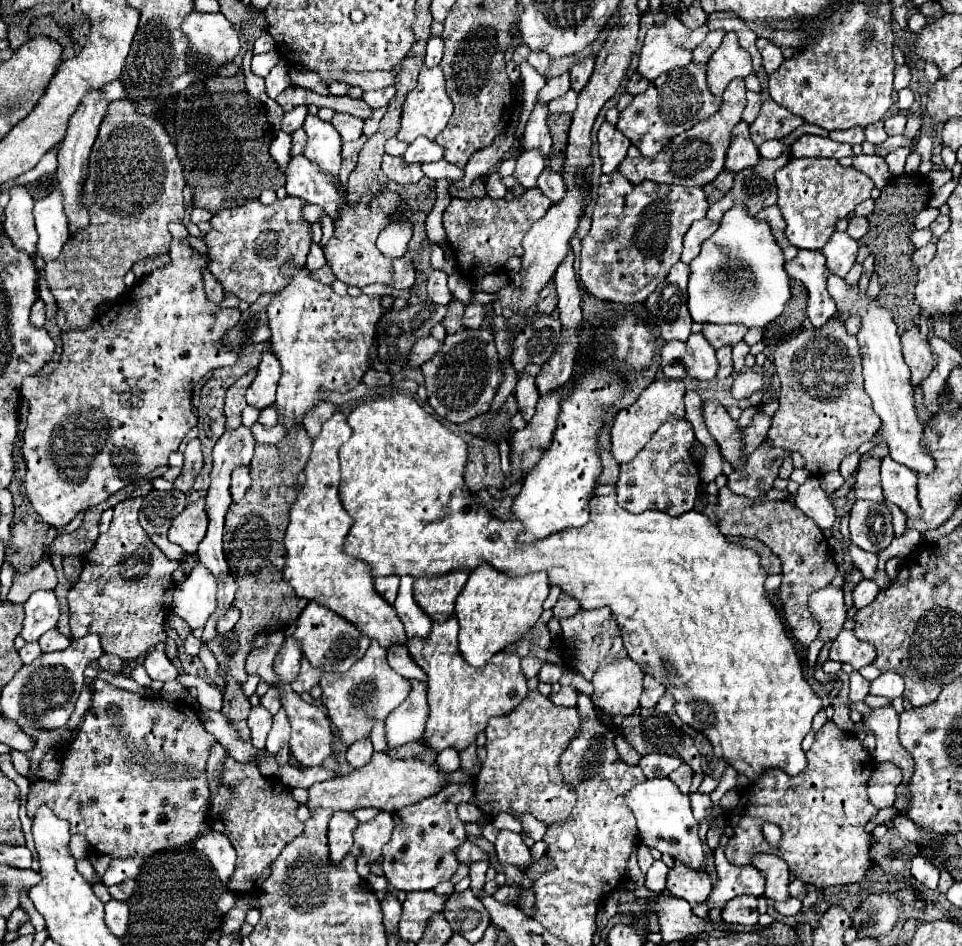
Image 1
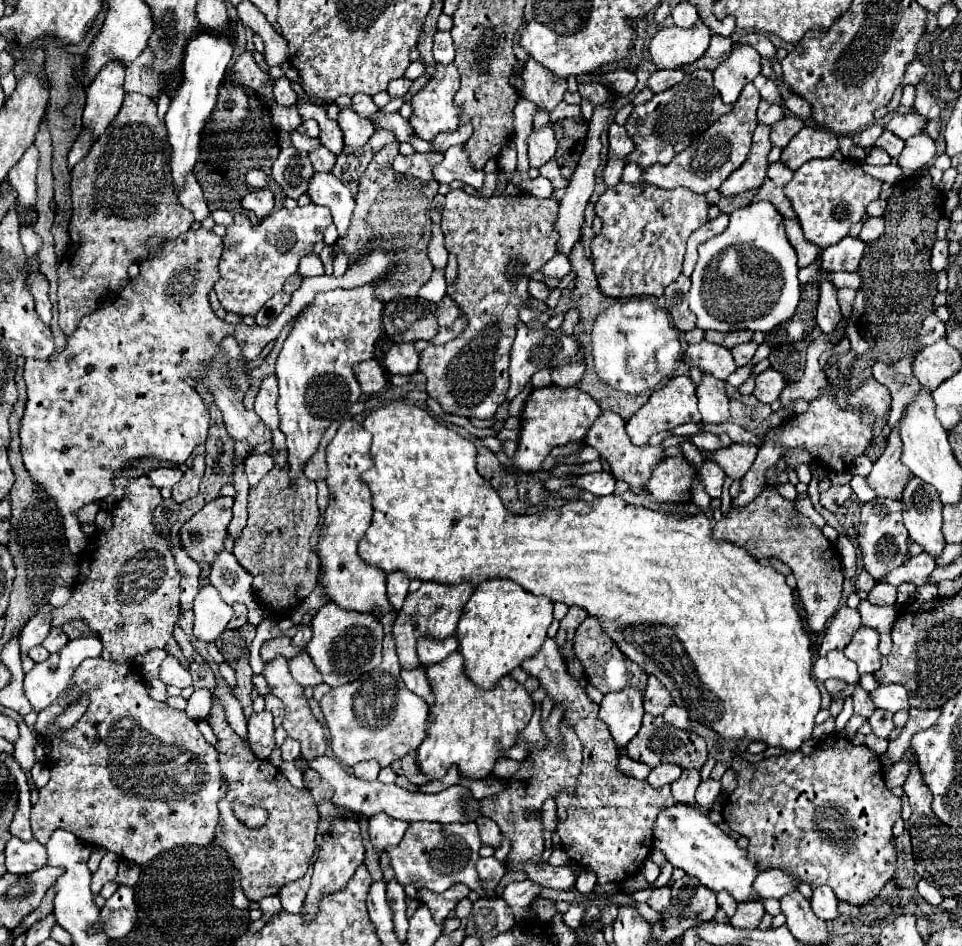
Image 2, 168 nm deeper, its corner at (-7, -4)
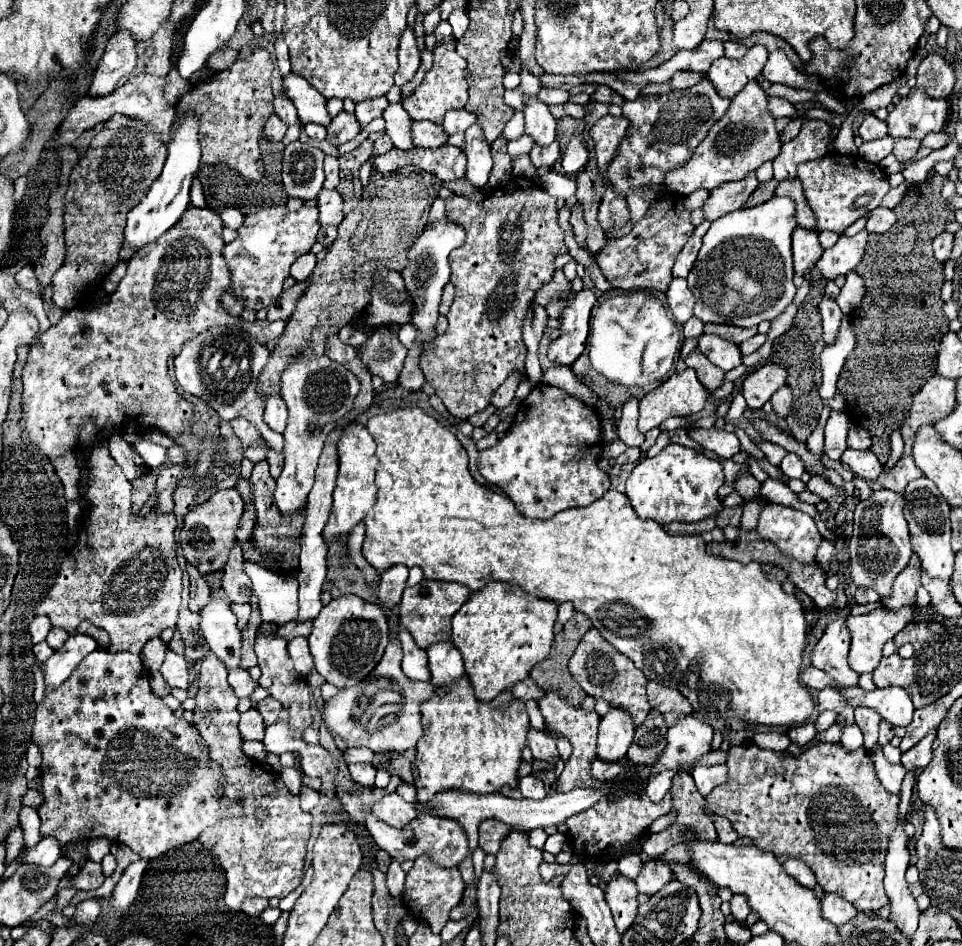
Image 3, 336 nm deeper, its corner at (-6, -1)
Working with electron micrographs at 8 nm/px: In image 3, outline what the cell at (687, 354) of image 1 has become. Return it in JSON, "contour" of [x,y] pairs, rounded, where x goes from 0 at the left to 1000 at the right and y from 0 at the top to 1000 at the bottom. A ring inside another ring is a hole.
{"contour":[[[730,354],[726,358],[723,369],[728,373],[736,375],[736,379],[753,392],[759,392],[771,384],[771,375],[769,375],[767,365],[761,360],[755,360],[755,358],[746,358],[742,354]]]}

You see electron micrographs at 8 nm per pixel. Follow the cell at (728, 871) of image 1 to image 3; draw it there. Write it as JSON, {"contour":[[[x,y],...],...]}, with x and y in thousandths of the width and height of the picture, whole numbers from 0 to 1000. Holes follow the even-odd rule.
{"contour":[[[819,908],[819,910],[815,910],[813,916],[815,916],[815,921],[817,921],[823,929],[827,929],[834,938],[846,940],[848,929],[846,929],[846,925],[844,925],[844,921],[842,921],[842,916],[840,916],[838,912],[834,912],[832,908]]]}

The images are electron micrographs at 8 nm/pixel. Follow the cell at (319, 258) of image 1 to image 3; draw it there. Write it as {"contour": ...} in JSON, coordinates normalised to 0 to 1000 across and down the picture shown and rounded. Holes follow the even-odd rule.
{"contour":[[[318,267],[318,270],[312,270],[312,274],[308,274],[301,282],[301,291],[308,295],[308,297],[316,297],[324,284],[328,280],[328,270],[326,267]]]}

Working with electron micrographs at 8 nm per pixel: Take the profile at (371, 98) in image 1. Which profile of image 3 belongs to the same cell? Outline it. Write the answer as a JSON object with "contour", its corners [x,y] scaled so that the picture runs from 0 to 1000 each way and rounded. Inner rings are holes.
{"contour":[[[424,29],[416,43],[416,71],[414,77],[410,77],[410,90],[418,92],[420,88],[424,88],[432,79],[435,71],[437,71],[437,56],[432,52],[430,33]]]}

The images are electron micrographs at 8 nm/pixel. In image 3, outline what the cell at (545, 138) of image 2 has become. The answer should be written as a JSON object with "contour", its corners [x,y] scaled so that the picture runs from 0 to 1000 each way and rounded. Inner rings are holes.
{"contour":[[[557,103],[547,105],[545,124],[547,124],[547,143],[551,143],[555,147],[555,151],[559,151],[561,155],[570,155],[578,145],[576,143],[578,126],[572,122],[570,111],[559,107]]]}

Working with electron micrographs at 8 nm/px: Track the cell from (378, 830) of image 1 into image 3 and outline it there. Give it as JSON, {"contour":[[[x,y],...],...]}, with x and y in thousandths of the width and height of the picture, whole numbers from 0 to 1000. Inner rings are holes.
{"contour":[[[412,838],[401,840],[401,842],[397,842],[393,849],[389,849],[387,859],[389,859],[395,868],[399,868],[399,870],[403,870],[403,872],[407,872],[407,874],[412,874],[412,876],[420,876],[420,874],[435,862],[432,855],[428,853],[428,849],[420,847],[420,845],[414,842]]]}

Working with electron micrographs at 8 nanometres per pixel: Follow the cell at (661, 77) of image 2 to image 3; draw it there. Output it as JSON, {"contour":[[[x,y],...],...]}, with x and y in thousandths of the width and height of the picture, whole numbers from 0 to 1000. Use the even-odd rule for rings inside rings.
{"contour":[[[707,75],[707,77],[703,77],[703,79],[696,84],[696,90],[699,90],[699,94],[707,96],[707,94],[713,94],[713,92],[723,90],[728,84],[730,84],[730,79],[726,79],[726,77],[719,77],[719,75]]]}

